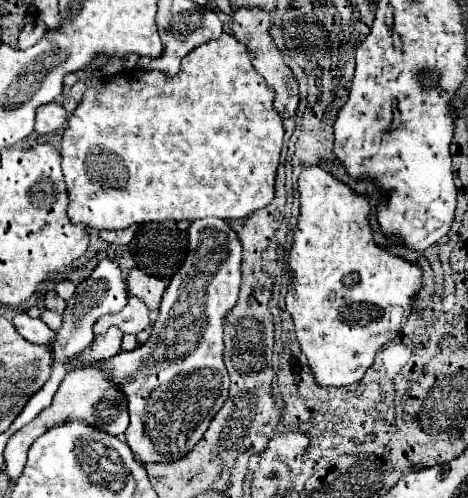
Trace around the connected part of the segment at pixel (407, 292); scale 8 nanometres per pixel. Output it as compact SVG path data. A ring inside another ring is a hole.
M322 167L304 169L298 179L298 191L300 219L288 255L294 291L286 295L286 309L294 319L300 347L308 357L316 383L322 387L346 387L360 381L372 367L378 349L402 333L422 291L422 269L414 261L402 259L372 241L368 193L356 193Z

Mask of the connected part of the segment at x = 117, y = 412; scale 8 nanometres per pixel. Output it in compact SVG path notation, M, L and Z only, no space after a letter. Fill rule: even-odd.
M84 367L84 369L76 369L70 371L64 381L60 383L52 403L36 415L34 421L30 421L26 427L22 427L20 431L14 433L14 437L8 441L6 447L6 463L4 463L4 471L10 475L10 479L18 479L22 475L22 469L26 465L26 453L30 449L30 443L34 443L34 439L38 439L42 433L46 433L50 427L54 425L62 425L66 421L74 421L74 419L82 419L98 429L104 429L110 435L120 435L126 431L128 427L128 403L126 403L126 395L122 395L122 391L118 389L116 383L112 383L112 375L106 371L100 371L98 367Z

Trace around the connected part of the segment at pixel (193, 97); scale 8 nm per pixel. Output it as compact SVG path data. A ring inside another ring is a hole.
M222 33L220 39L204 43L202 47L194 49L182 59L180 71L174 77L168 77L162 71L142 71L142 69L128 69L112 77L104 77L96 81L90 89L86 89L82 103L68 119L68 127L62 137L62 169L68 187L68 217L72 223L84 223L96 229L126 229L132 223L148 223L148 221L196 221L204 217L220 217L220 219L242 219L252 215L254 211L266 207L274 199L274 183L276 183L276 169L280 163L284 139L284 125L278 111L274 111L274 91L266 85L262 75L254 71L250 63L250 53L244 43L238 43L228 33Z

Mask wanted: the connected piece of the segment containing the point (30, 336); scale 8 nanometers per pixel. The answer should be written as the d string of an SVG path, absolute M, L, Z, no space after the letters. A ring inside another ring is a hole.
M20 313L14 317L14 327L16 331L30 343L34 345L44 345L44 347L50 347L54 349L54 339L56 339L56 333L52 329L48 329L48 325L42 321L42 319L32 319L28 317L26 313Z

